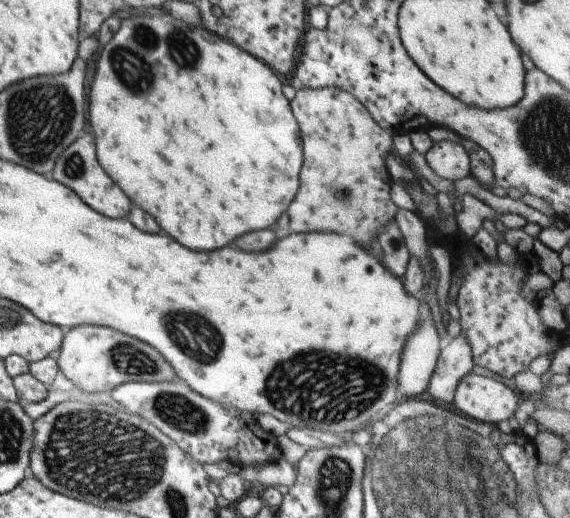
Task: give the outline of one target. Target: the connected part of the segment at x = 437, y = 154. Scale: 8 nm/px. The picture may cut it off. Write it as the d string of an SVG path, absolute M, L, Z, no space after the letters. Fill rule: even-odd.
M438 139L433 142L425 158L440 178L455 181L471 175L468 153L457 142Z

